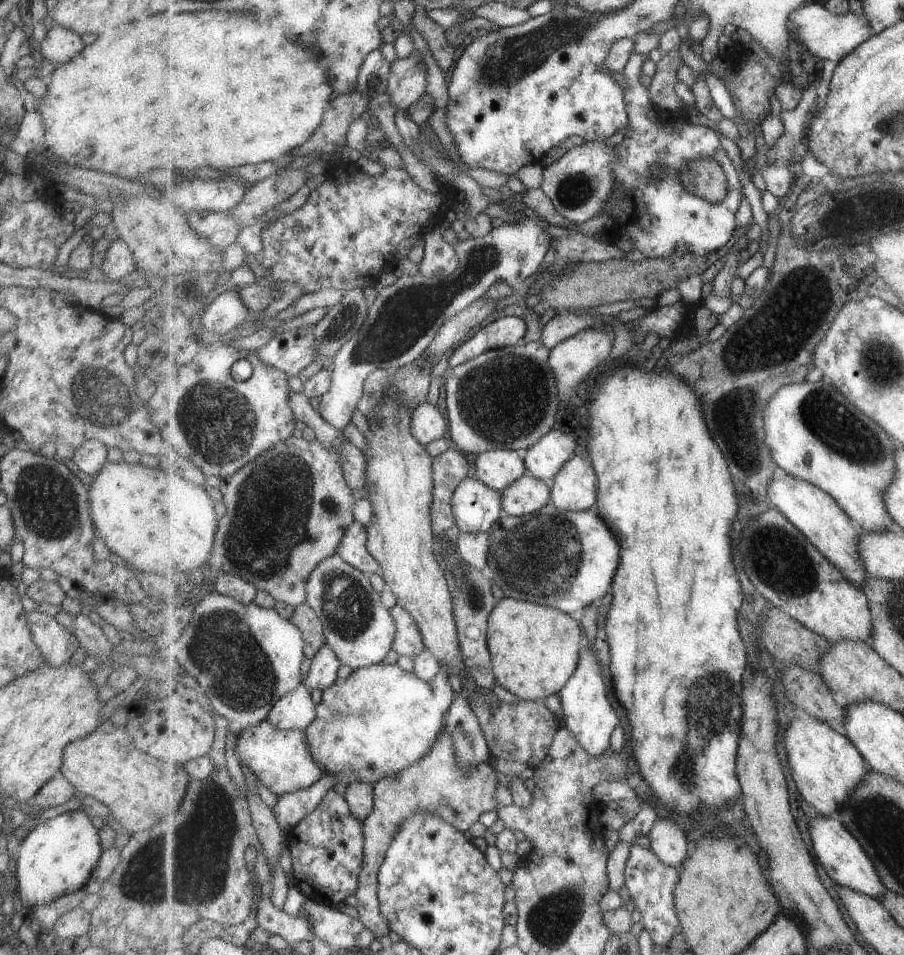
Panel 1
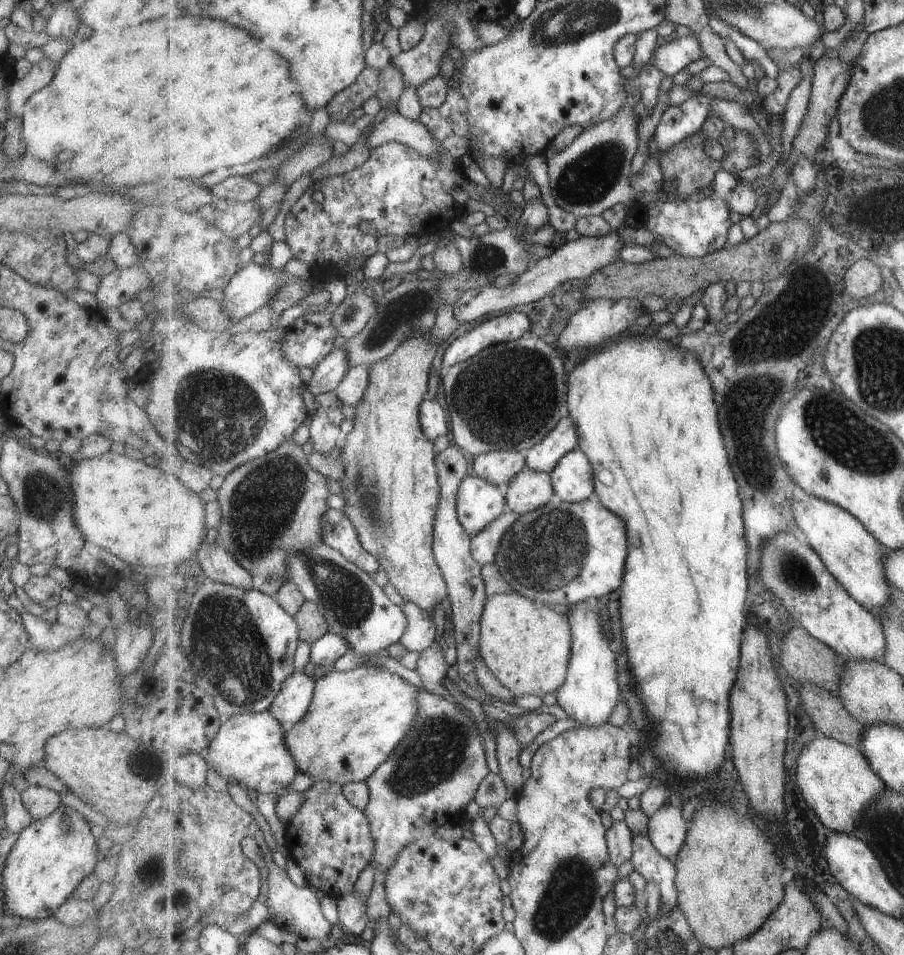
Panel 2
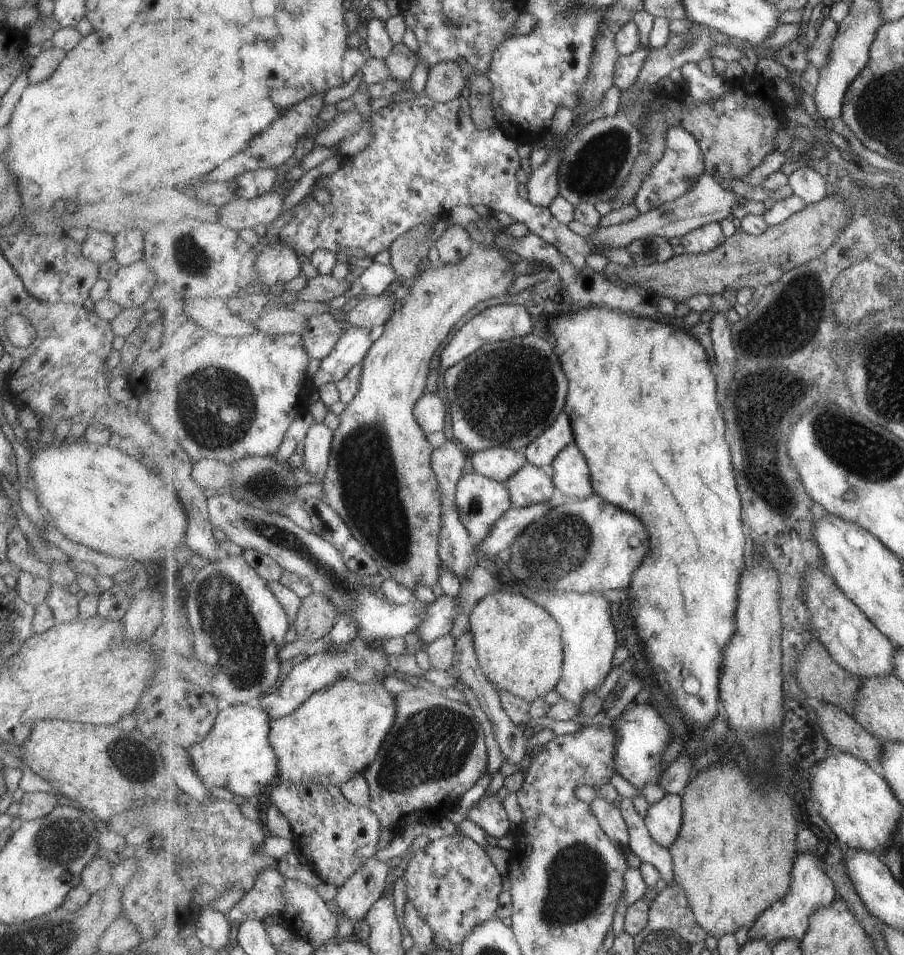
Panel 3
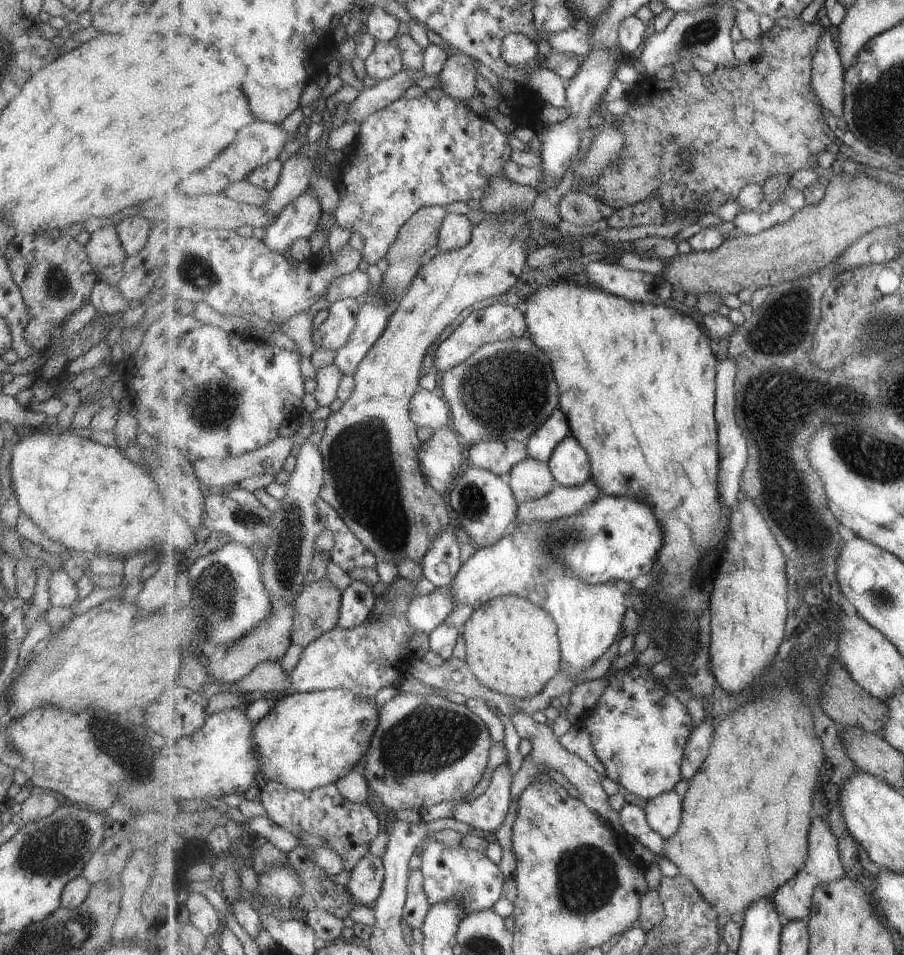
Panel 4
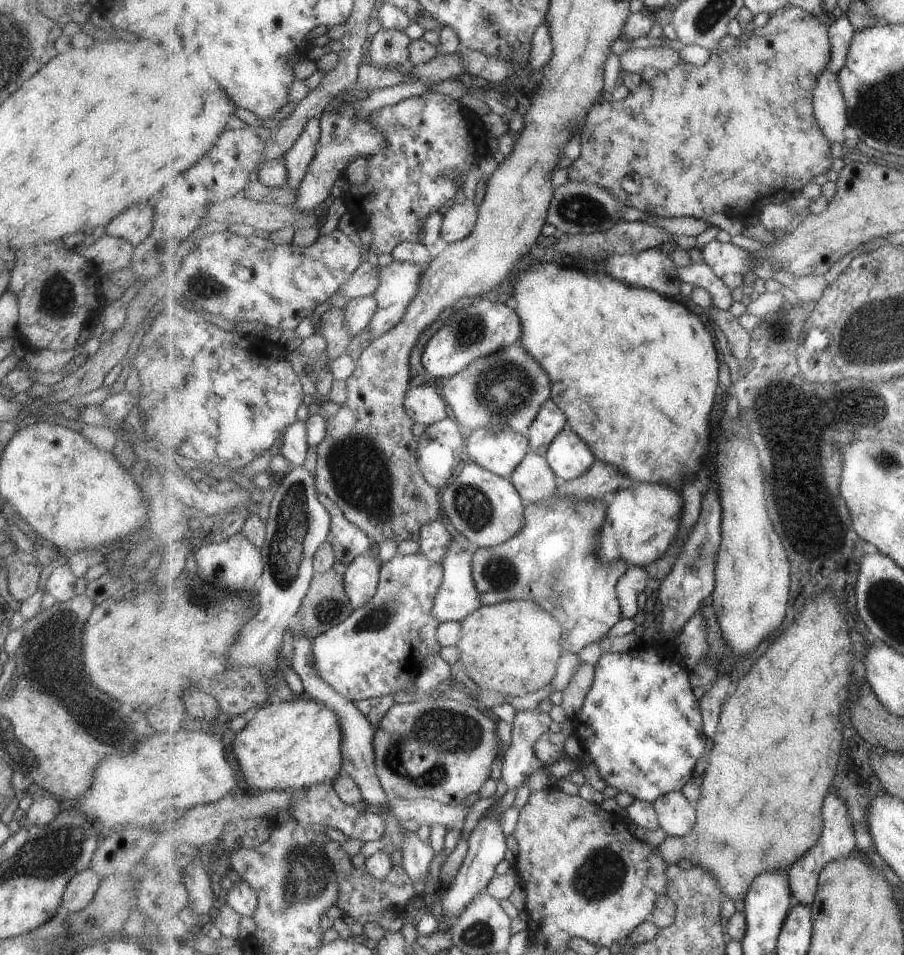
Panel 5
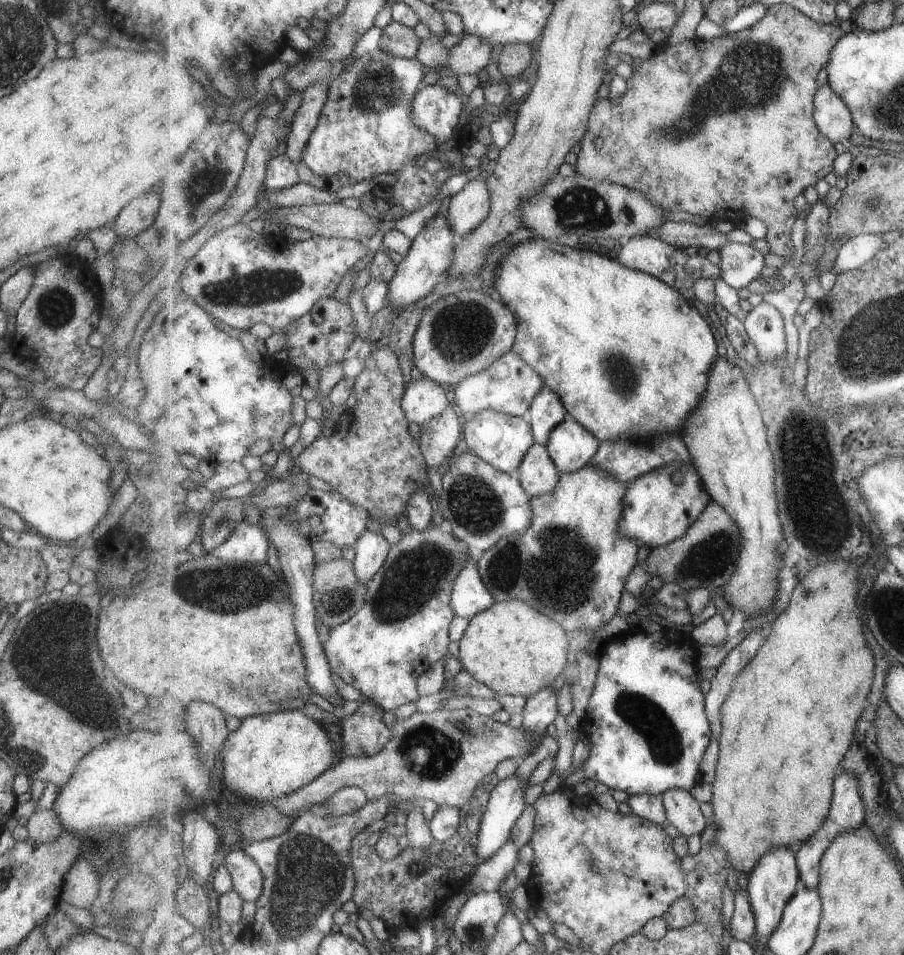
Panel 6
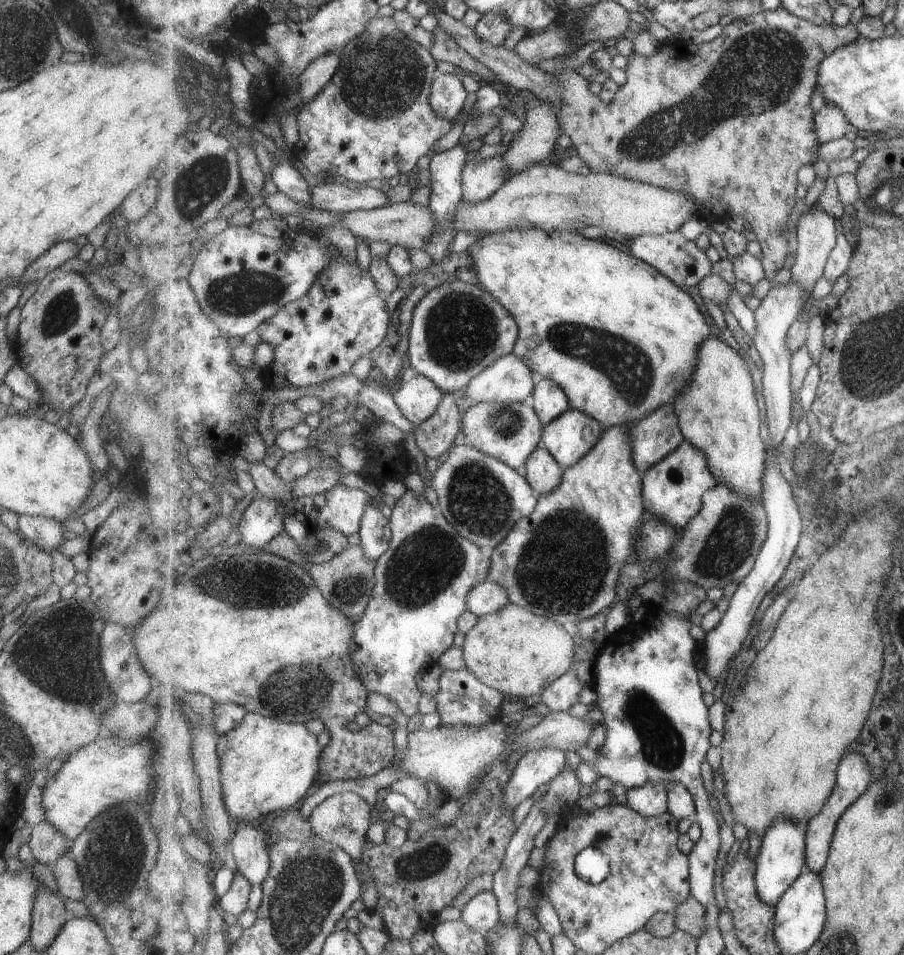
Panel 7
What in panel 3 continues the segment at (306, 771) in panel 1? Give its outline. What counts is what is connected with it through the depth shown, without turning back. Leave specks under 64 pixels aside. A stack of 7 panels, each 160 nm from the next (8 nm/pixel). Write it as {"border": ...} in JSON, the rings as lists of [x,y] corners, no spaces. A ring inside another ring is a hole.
{"border":[[[238,704],[221,708],[217,715],[215,726],[201,742],[190,746],[189,751],[194,762],[195,770],[207,788],[225,788],[231,793],[248,797],[261,795],[265,797],[268,790],[279,780],[280,760],[272,745],[272,718],[266,710],[254,704]]]}

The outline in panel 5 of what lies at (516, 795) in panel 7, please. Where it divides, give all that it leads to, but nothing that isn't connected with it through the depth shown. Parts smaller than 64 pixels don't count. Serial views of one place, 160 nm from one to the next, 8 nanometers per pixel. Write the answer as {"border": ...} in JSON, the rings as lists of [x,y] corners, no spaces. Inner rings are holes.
{"border":[[[499,812],[489,813],[478,821],[469,837],[468,851],[464,858],[458,874],[454,877],[452,884],[443,891],[440,903],[444,910],[443,920],[439,919],[440,929],[450,930],[458,916],[465,907],[481,893],[487,892],[491,879],[496,875],[496,868],[505,860],[507,854],[507,835],[502,827],[502,814]]]}

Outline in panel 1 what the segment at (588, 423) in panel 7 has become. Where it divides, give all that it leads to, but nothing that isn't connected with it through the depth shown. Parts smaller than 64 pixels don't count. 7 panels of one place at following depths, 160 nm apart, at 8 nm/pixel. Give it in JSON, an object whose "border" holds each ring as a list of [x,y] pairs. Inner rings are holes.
{"border":[[[575,453],[550,482],[551,504],[566,511],[582,511],[598,501],[600,477],[586,454]]]}

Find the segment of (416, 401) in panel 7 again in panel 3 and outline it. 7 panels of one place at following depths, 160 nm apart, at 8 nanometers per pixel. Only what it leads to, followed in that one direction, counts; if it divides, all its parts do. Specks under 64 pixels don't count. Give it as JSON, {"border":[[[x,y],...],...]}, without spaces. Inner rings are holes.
{"border":[[[426,392],[417,401],[414,413],[417,422],[427,434],[441,431],[447,426],[447,408],[439,394]]]}

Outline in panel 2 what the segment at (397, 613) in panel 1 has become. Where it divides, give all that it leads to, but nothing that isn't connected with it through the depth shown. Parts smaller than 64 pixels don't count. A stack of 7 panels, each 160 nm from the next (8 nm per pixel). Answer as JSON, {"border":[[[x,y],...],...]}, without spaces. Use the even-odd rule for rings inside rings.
{"border":[[[412,602],[403,603],[402,609],[407,615],[408,625],[400,641],[409,651],[422,653],[431,648],[439,634],[431,611],[423,610],[418,604]]]}

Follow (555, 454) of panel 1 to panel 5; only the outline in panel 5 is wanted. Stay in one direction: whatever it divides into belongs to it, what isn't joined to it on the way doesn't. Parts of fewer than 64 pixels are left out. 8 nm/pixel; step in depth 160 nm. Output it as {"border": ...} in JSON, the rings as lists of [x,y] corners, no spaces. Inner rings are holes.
{"border":[[[551,398],[545,402],[527,434],[530,440],[529,452],[546,455],[553,439],[567,428],[566,422],[566,414],[555,400]]]}

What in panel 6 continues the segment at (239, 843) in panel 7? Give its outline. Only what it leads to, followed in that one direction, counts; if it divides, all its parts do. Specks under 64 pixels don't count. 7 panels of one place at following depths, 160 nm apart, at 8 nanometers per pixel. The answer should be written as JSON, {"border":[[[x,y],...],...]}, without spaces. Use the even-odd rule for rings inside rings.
{"border":[[[239,849],[231,851],[223,864],[233,875],[235,890],[245,901],[257,902],[264,887],[264,874],[255,859]]]}

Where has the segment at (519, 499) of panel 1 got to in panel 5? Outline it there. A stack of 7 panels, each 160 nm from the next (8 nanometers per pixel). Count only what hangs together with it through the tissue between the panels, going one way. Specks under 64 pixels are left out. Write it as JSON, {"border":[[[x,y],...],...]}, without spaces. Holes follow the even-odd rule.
{"border":[[[528,452],[511,479],[522,498],[531,503],[553,499],[559,492],[557,475],[546,455]]]}

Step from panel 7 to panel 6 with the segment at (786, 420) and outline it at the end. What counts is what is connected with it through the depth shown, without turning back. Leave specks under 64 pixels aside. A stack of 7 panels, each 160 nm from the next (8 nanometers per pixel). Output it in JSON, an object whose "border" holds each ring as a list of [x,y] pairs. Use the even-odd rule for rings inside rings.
{"border":[[[763,300],[747,314],[744,323],[763,363],[774,363],[785,357],[787,332],[783,313],[775,305]]]}

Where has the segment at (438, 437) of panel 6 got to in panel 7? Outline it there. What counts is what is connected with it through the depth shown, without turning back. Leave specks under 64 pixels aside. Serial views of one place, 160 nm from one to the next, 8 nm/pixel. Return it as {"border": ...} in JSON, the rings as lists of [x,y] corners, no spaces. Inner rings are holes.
{"border":[[[446,392],[437,412],[416,427],[414,436],[418,448],[427,458],[441,456],[457,440],[462,431],[462,422],[463,414],[455,396]]]}

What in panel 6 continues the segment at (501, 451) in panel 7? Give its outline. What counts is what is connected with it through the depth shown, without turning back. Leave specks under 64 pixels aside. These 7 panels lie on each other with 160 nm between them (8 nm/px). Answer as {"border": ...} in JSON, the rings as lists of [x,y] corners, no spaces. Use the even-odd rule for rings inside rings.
{"border":[[[495,409],[482,410],[465,422],[464,440],[469,450],[506,473],[516,474],[528,450],[536,442],[530,421]]]}

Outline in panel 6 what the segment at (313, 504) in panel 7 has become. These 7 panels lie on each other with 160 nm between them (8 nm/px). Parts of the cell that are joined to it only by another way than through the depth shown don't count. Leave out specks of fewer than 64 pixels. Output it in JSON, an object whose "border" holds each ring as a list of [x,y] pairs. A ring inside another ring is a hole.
{"border":[[[312,489],[298,502],[298,516],[302,519],[300,530],[312,541],[331,541],[340,546],[355,547],[359,537],[367,530],[370,512],[366,508],[353,506],[337,490]]]}

